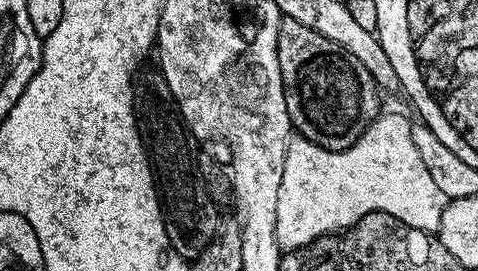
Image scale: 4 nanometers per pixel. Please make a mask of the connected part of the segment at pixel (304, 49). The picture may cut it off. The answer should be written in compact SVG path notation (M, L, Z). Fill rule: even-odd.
M283 16L277 34L277 58L292 129L309 142L340 152L353 146L381 115L381 89L371 72L347 48L325 38L316 28Z

